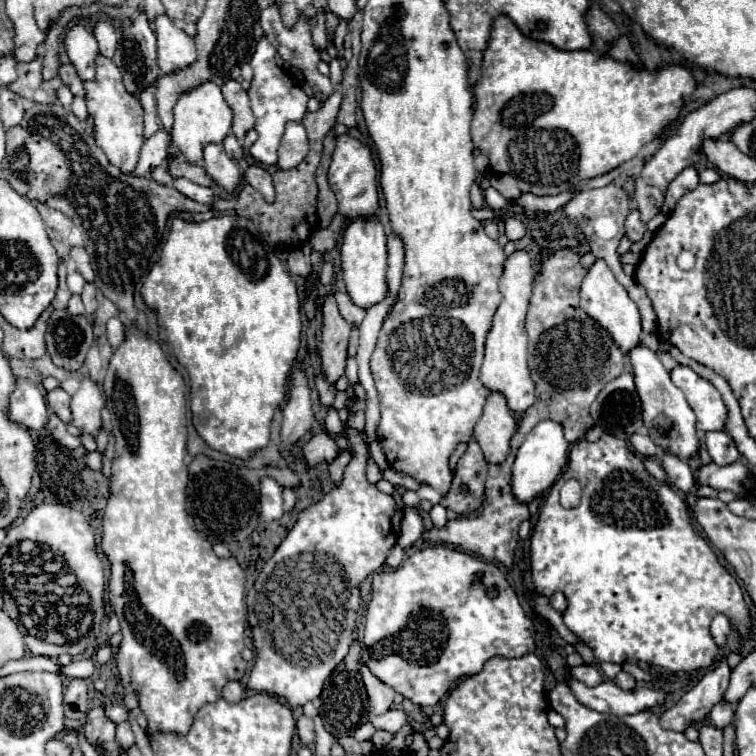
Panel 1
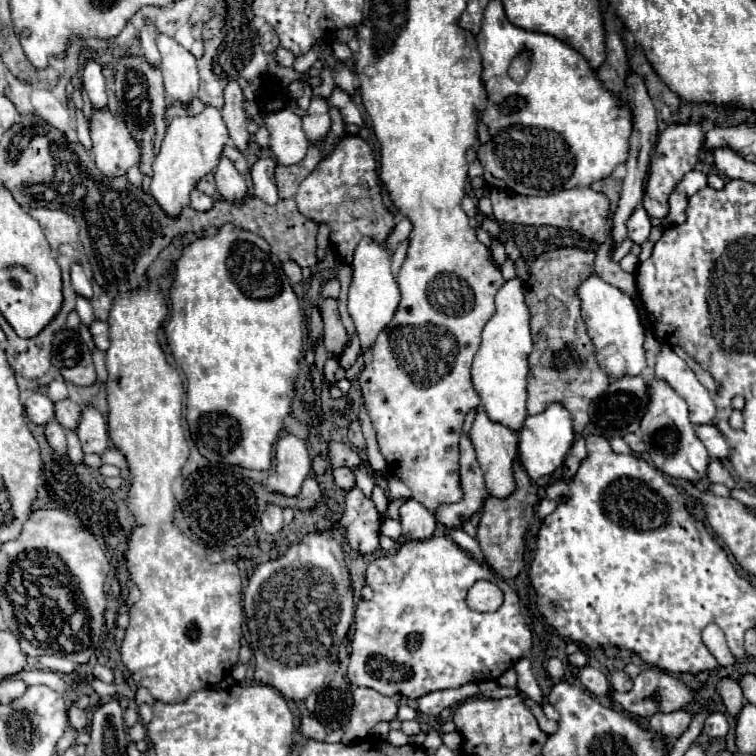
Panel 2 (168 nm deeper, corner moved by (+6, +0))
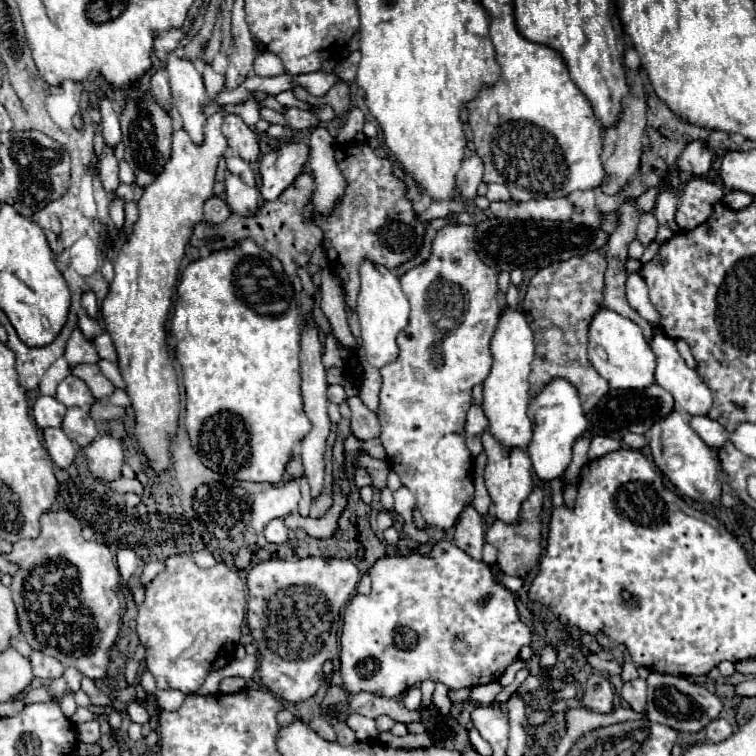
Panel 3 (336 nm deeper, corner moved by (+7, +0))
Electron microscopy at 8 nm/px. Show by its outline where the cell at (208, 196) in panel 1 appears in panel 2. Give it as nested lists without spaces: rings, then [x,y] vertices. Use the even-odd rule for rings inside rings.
[[[193,190],[191,192],[191,206],[195,210],[209,210],[213,206],[213,198],[203,194],[203,192],[199,192],[199,190]]]

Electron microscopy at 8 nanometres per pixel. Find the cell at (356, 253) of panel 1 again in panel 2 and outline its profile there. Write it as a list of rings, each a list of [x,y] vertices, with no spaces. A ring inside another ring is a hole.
[[[363,238],[353,254],[351,268],[353,268],[353,276],[351,276],[351,286],[349,286],[347,308],[349,308],[349,314],[355,322],[361,346],[373,346],[377,334],[393,318],[393,314],[397,310],[397,302],[399,302],[397,282],[391,272],[391,258],[389,258],[385,246],[377,244],[371,238]]]

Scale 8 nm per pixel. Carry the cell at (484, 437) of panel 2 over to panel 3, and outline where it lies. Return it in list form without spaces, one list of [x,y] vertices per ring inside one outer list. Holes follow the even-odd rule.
[[[484,434],[484,452],[488,456],[484,480],[488,494],[492,498],[490,502],[490,516],[496,520],[502,520],[506,524],[518,524],[520,522],[520,508],[522,502],[530,496],[534,490],[534,474],[532,474],[532,462],[524,450],[514,450],[508,456],[500,448],[500,444],[492,438],[492,434]]]

